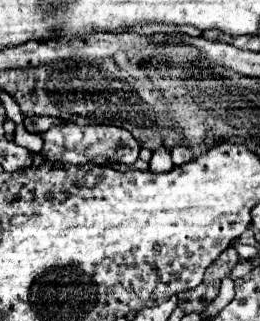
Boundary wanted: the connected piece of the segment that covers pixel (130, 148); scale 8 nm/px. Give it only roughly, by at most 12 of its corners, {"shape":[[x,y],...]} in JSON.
{"shape":[[56,125],[48,161],[132,165],[138,141],[114,125]]}

